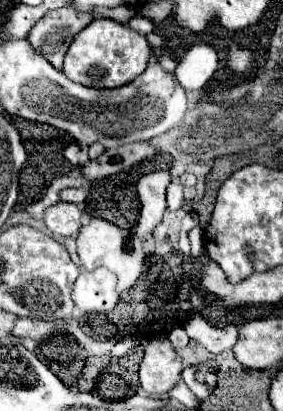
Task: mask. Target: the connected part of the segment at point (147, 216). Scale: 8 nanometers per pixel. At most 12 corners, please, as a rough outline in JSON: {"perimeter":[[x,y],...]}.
{"perimeter":[[170,172],[138,180],[142,202],[138,238],[156,228],[166,210]]}

